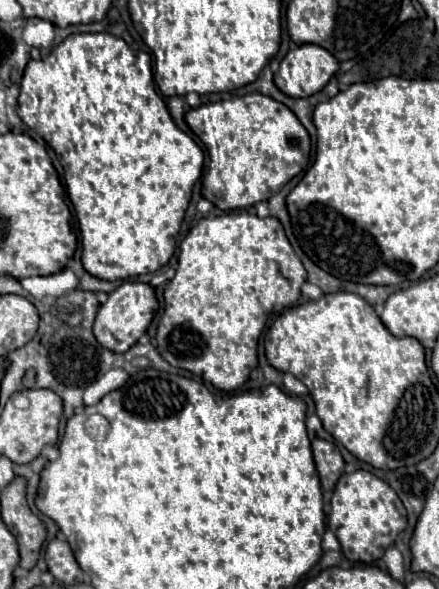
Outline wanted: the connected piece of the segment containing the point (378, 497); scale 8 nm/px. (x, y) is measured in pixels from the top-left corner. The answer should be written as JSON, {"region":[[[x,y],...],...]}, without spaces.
{"region":[[[356,470],[352,474],[342,474],[334,488],[328,528],[336,534],[344,556],[350,562],[372,564],[380,560],[390,548],[398,534],[406,528],[406,508],[398,494],[372,472]]]}

